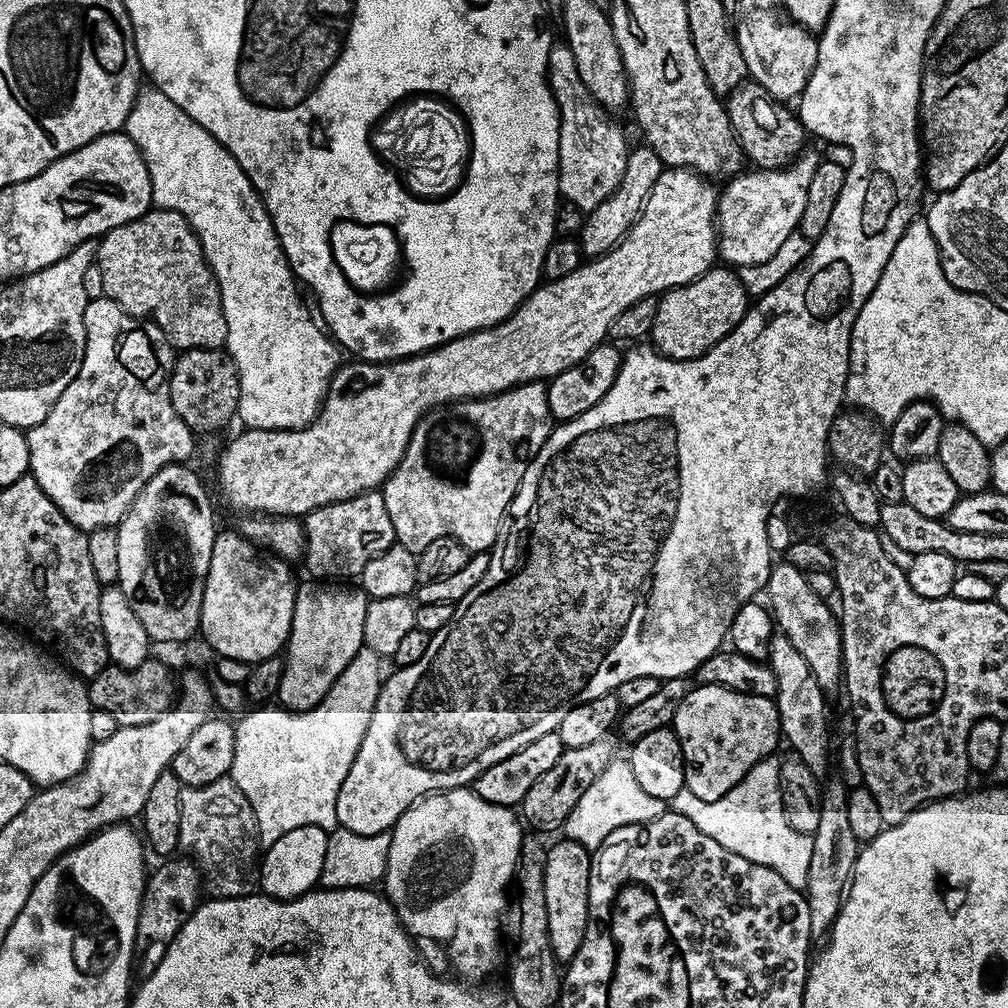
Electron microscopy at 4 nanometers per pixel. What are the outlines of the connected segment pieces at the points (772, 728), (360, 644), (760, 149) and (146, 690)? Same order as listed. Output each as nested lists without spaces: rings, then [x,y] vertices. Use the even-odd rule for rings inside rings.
[[[721,684],[699,685],[700,724],[688,724],[688,716],[696,712],[694,705],[678,706],[674,731],[684,751],[684,783],[690,791],[703,800],[717,800],[728,793],[758,761],[771,757],[776,743],[781,743],[780,715],[775,699],[751,696],[724,688]],[[718,767],[724,776],[712,776],[712,768]]]
[[[336,582],[301,583],[296,590],[294,602],[294,618],[292,629],[288,635],[286,653],[283,657],[284,673],[276,691],[279,703],[290,712],[303,712],[305,708],[317,708],[327,696],[327,692],[334,686],[334,682],[350,666],[350,662],[365,647],[364,627],[366,626],[366,610],[369,597],[363,588],[339,588]]]
[[[745,81],[730,92],[726,107],[732,123],[739,147],[743,155],[753,160],[760,170],[784,170],[797,159],[796,156],[804,148],[805,125],[801,124],[795,115],[787,112],[783,103],[777,102],[771,96],[758,90],[755,81]]]
[[[155,658],[147,659],[144,664],[134,669],[117,666],[104,668],[97,676],[87,681],[86,687],[93,709],[114,714],[117,725],[122,728],[154,722],[158,714],[167,712],[174,703],[174,676],[172,680],[167,666]]]

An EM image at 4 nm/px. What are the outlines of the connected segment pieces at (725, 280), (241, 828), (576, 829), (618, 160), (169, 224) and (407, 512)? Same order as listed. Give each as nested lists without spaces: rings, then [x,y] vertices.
[[[713,266],[698,278],[679,284],[677,288],[670,288],[659,297],[660,305],[658,314],[654,314],[650,340],[660,355],[669,356],[671,360],[693,360],[703,352],[710,351],[714,345],[722,342],[722,338],[726,338],[736,329],[738,322],[742,322],[742,318],[748,313],[750,299],[748,300],[743,282],[735,274],[737,275],[731,267]]]
[[[230,778],[198,788],[184,787],[180,843],[193,852],[191,855],[202,873],[203,887],[207,891],[209,888],[215,899],[251,896],[259,889],[256,815],[250,802],[246,802],[246,794],[242,794],[242,790],[238,790],[238,786]]]
[[[609,763],[602,775],[592,783],[590,790],[578,798],[578,806],[570,810],[570,818],[566,818],[562,832],[567,839],[576,840],[584,848],[595,850],[606,843],[614,830],[631,824],[645,824],[658,818],[665,810],[665,801],[646,794],[646,790],[638,786],[631,763]]]
[[[573,82],[555,85],[554,92],[559,97],[558,107],[562,113],[558,142],[560,194],[564,200],[574,202],[574,206],[587,214],[606,202],[606,198],[610,198],[610,194],[614,194],[622,182],[622,174],[626,174],[630,143],[624,137],[623,130],[608,121],[609,113],[593,99],[586,98],[583,84]]]
[[[156,208],[142,218],[104,233],[96,245],[95,263],[102,270],[104,295],[109,300],[118,302],[118,306],[122,306],[122,310],[126,310],[130,315],[140,317],[141,321],[157,324],[168,335],[173,349],[220,350],[227,345],[226,314],[222,310],[218,282],[210,270],[196,231],[181,212],[169,208]]]
[[[533,382],[519,384],[517,388],[508,388],[496,396],[481,396],[478,400],[457,400],[443,406],[437,406],[430,412],[424,413],[422,419],[416,421],[414,430],[410,434],[410,442],[400,459],[400,465],[388,475],[382,485],[382,495],[386,502],[386,514],[390,514],[390,522],[394,526],[394,534],[403,548],[417,554],[426,550],[430,542],[451,538],[464,545],[465,549],[480,554],[495,545],[508,511],[508,504],[514,498],[522,478],[526,474],[528,464],[538,454],[538,450],[548,441],[550,431],[550,417],[548,414],[548,390],[543,383]]]

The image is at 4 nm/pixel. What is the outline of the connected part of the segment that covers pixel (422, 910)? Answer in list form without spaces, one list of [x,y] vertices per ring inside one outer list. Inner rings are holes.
[[[465,786],[433,792],[417,800],[390,829],[392,842],[388,851],[388,869],[384,871],[382,881],[383,891],[413,937],[437,940],[448,947],[448,956],[456,967],[455,975],[465,981],[480,982],[476,980],[500,964],[496,915],[508,908],[508,896],[504,891],[511,880],[513,883],[521,862],[520,828],[521,821],[513,809],[486,802],[475,790]]]

